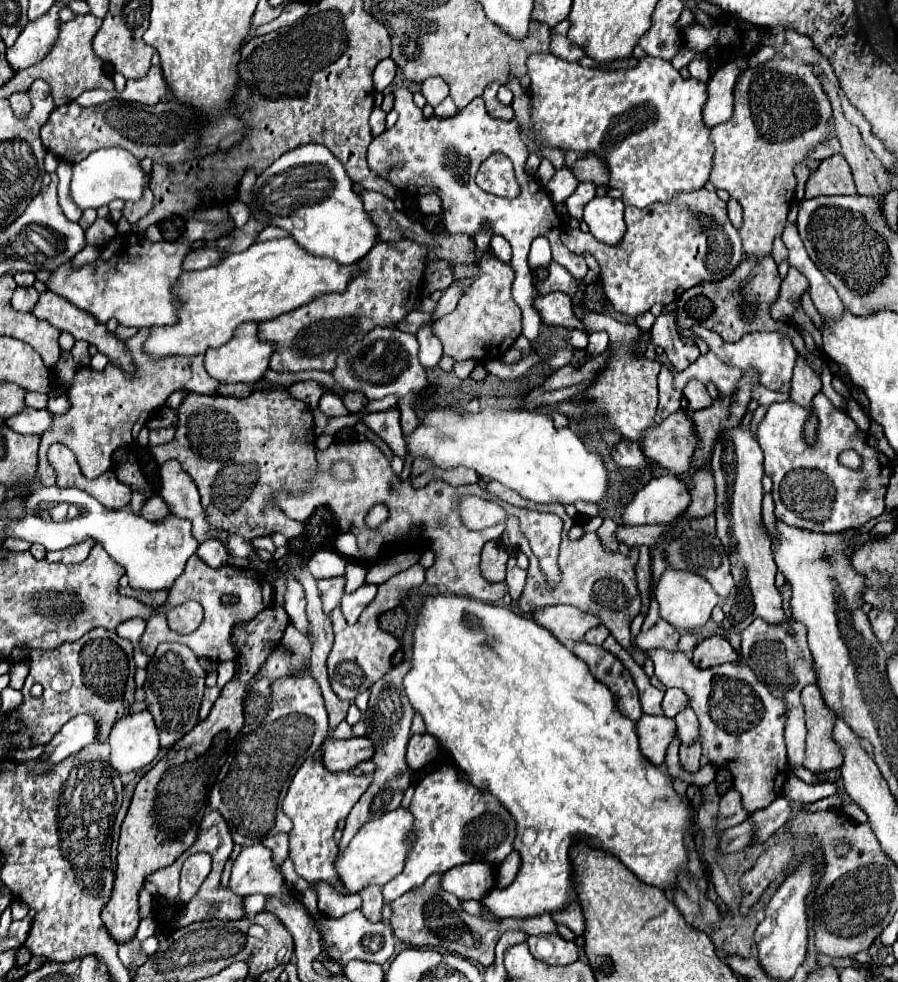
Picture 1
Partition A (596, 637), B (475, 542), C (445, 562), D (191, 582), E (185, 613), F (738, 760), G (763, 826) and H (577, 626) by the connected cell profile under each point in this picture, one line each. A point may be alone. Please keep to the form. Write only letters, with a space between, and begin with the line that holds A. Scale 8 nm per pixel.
A
B C
D
E
F
G
H

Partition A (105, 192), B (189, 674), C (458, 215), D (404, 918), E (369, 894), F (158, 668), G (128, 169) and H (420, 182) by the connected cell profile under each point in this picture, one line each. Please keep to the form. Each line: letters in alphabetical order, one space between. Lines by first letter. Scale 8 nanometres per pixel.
A G
B F
C H
D
E

